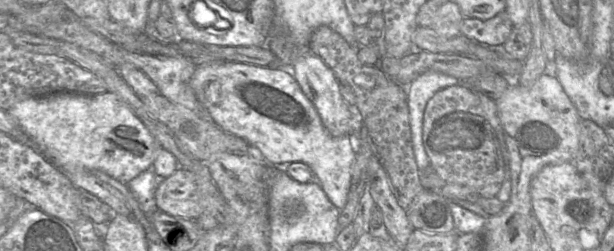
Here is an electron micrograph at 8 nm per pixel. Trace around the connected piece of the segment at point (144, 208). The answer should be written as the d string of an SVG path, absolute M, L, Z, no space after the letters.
M150 168L127 183L144 216L139 220L146 227L152 225L154 228L150 222L150 216L154 211L159 210L156 205L155 193L163 180Z

